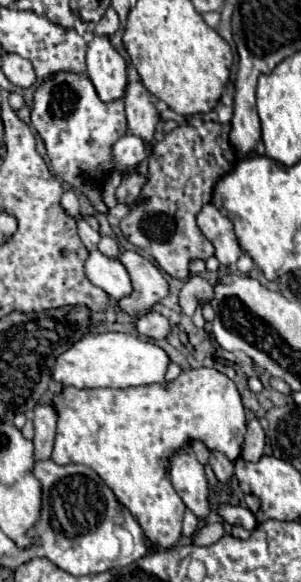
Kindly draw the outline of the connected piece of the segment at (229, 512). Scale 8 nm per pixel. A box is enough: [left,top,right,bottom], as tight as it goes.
[218,503,256,531]

